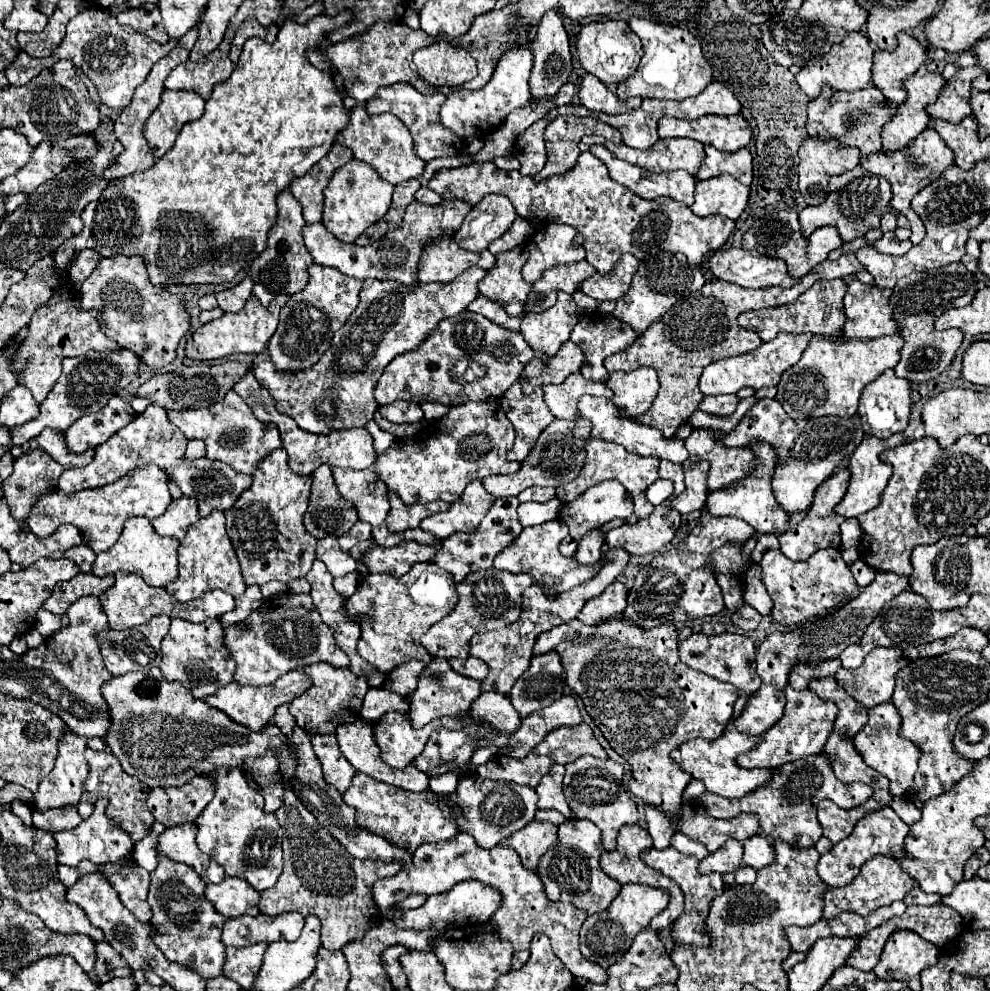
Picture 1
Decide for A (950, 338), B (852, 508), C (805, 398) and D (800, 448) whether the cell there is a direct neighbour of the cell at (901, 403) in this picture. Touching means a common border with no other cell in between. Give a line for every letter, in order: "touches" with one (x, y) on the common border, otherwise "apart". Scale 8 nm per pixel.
A: touches (901, 377)
B: touches (882, 438)
C: touches (866, 385)
D: touches (860, 424)

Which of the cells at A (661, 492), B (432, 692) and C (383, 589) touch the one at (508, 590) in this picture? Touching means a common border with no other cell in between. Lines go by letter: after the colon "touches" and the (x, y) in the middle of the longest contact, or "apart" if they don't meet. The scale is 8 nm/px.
A: apart
B: touches (440, 657)
C: touches (439, 620)

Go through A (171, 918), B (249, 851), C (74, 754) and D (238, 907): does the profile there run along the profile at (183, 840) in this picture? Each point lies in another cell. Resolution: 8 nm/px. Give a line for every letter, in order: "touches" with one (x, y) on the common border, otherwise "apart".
A: touches (186, 864)
B: touches (205, 852)
C: apart
D: touches (217, 882)

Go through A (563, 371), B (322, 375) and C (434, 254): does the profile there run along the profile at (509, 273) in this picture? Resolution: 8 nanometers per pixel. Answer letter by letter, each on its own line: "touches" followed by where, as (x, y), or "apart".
A: apart
B: touches (479, 281)
C: touches (494, 265)

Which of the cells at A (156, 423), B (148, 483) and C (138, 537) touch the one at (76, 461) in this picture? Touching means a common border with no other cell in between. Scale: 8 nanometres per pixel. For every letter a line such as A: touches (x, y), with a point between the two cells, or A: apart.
A: touches (83, 465)
B: apart
C: apart

